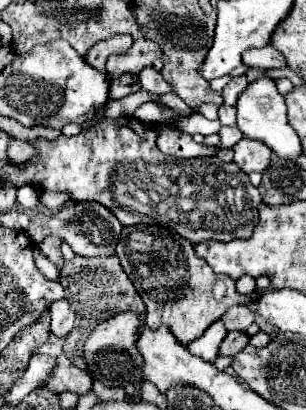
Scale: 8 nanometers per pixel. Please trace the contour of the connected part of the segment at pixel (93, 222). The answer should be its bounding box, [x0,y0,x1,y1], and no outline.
[28,200,122,258]

